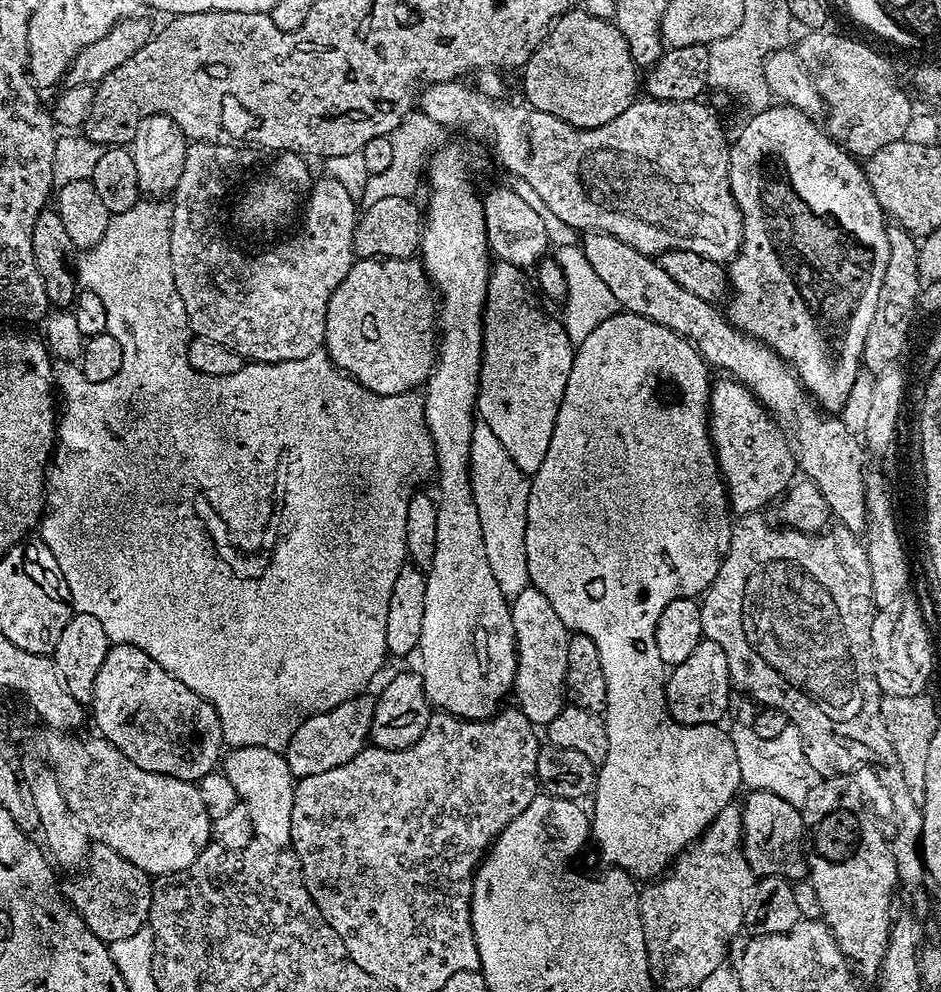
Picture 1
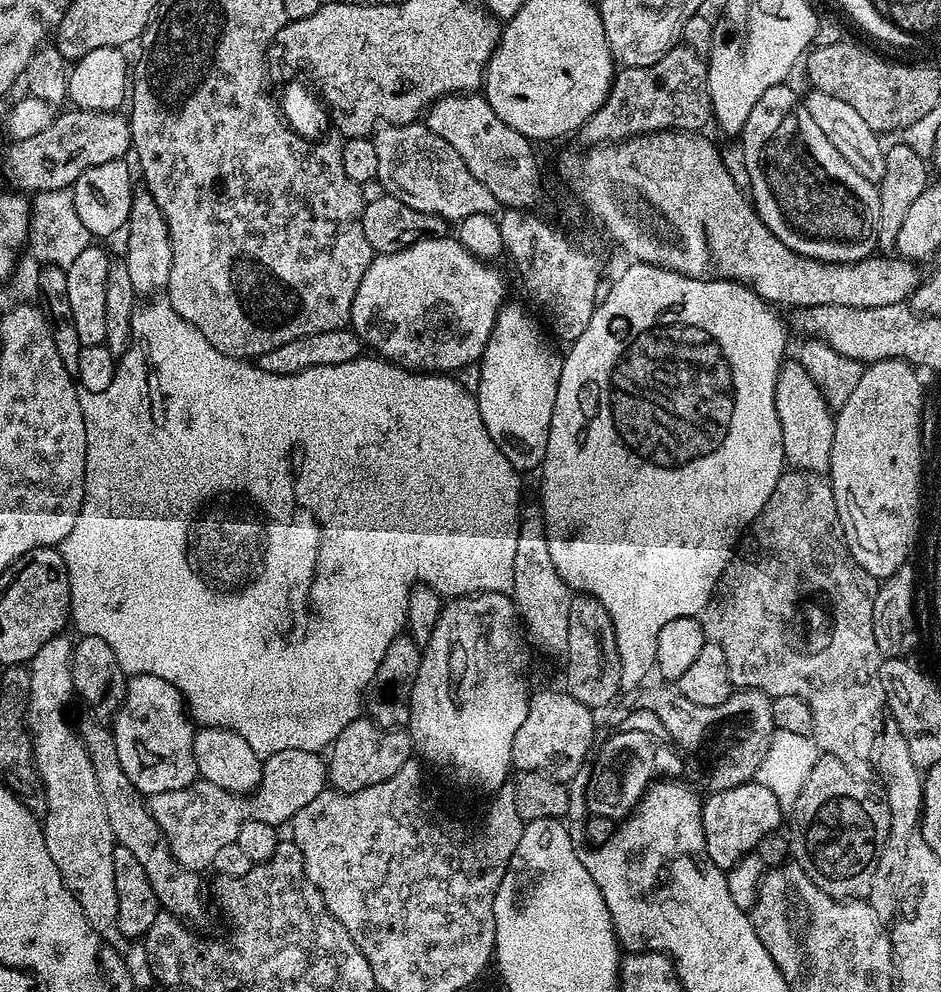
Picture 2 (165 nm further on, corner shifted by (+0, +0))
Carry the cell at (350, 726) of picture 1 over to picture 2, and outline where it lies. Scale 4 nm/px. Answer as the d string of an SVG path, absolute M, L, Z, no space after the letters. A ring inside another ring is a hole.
M278 750L278 754L267 757L263 761L263 765L264 773L260 779L260 784L256 787L256 791L247 798L240 794L222 790L218 786L199 778L182 790L166 790L166 794L154 794L147 797L146 803L150 814L154 818L154 822L158 822L174 858L182 867L197 874L203 873L203 868L211 869L214 854L218 854L218 850L222 850L222 846L230 846L236 843L238 832L244 822L257 820L273 826L287 825L294 818L294 814L298 814L298 810L302 810L302 806L314 802L314 798L318 798L318 794L322 794L326 790L328 766L325 757L319 752Z

